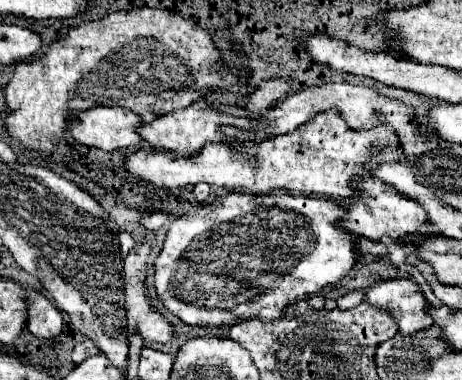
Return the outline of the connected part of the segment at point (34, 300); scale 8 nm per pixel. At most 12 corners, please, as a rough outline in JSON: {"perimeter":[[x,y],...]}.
{"perimeter":[[31,291],[27,329],[49,341],[63,333],[61,313]]}

